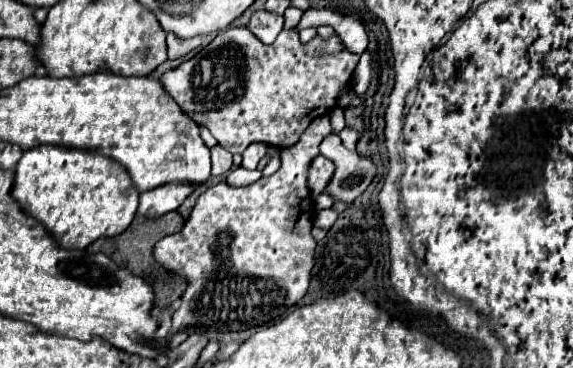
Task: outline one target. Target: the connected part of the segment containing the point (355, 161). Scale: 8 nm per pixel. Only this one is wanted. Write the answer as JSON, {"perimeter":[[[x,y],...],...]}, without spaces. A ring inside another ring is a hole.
{"perimeter":[[[336,133],[326,135],[320,143],[320,155],[328,157],[334,163],[334,175],[326,187],[326,193],[336,201],[352,203],[374,179],[374,165],[370,159],[356,155],[342,147],[342,141]]]}

